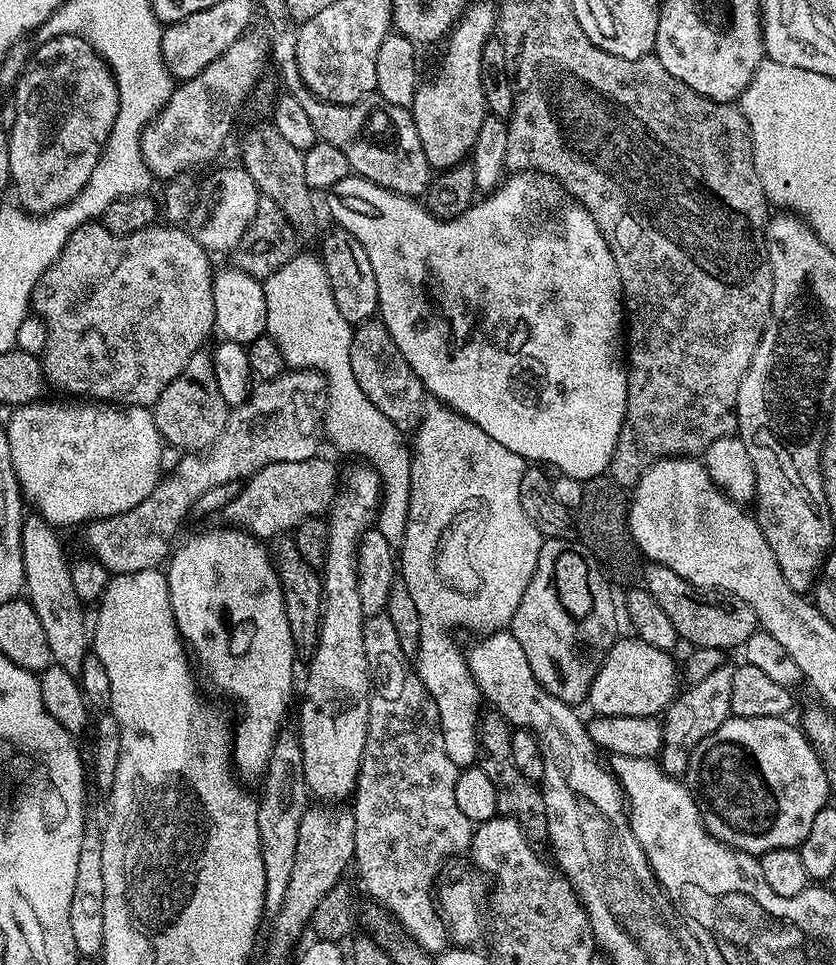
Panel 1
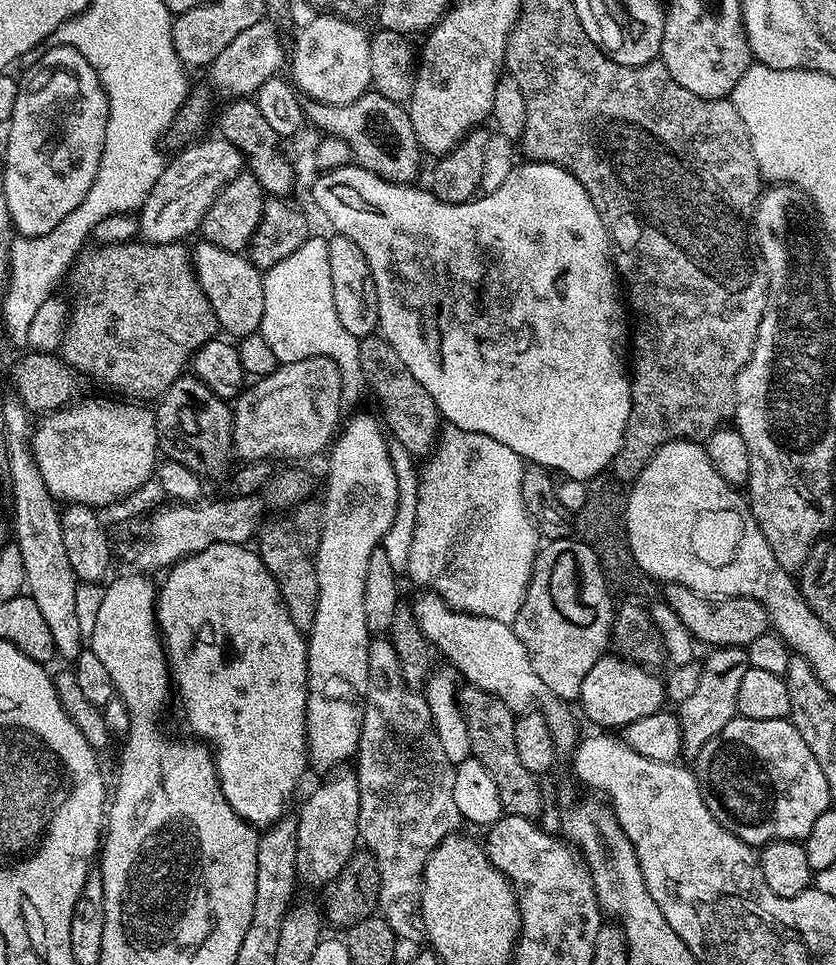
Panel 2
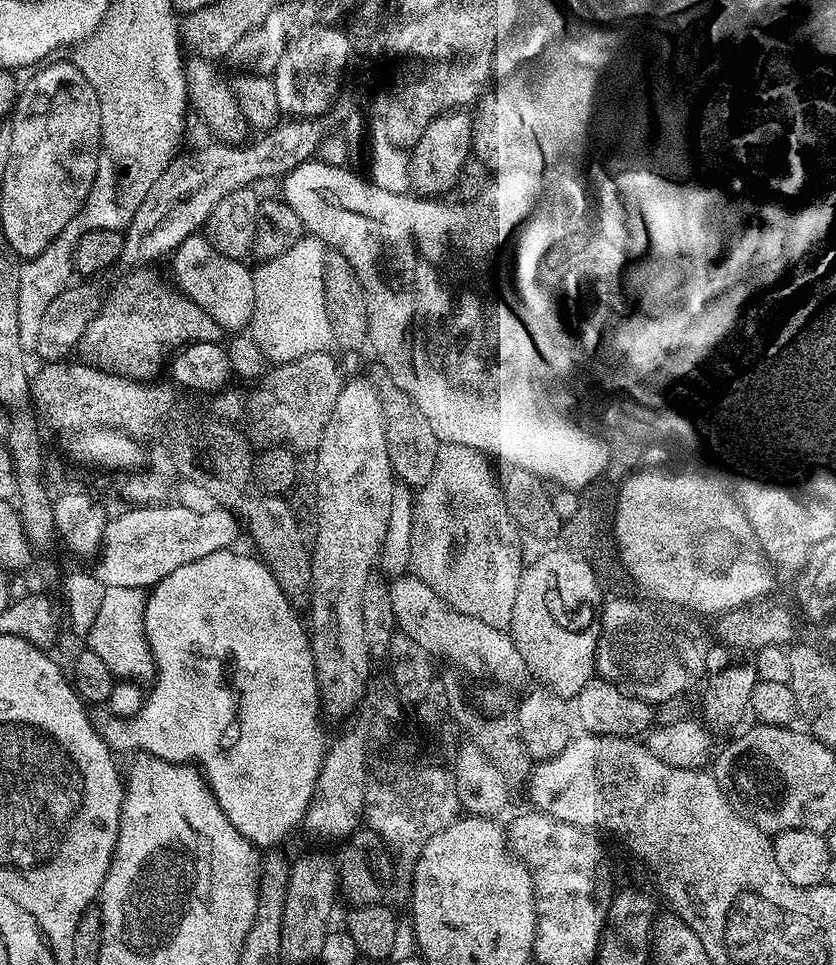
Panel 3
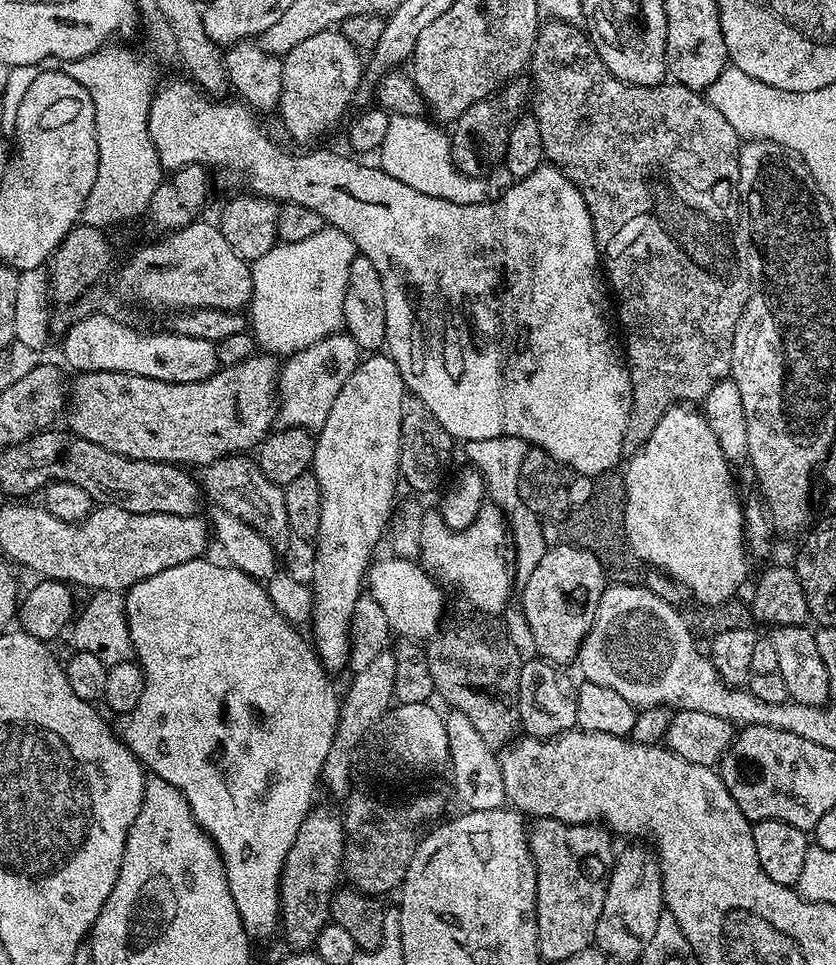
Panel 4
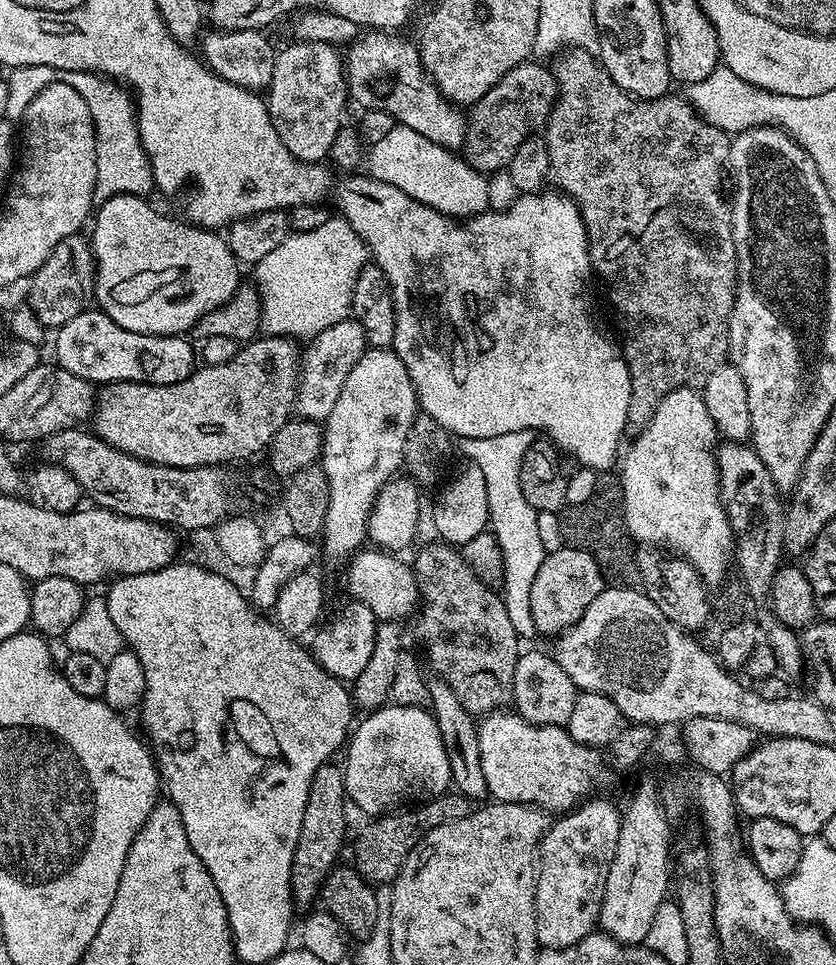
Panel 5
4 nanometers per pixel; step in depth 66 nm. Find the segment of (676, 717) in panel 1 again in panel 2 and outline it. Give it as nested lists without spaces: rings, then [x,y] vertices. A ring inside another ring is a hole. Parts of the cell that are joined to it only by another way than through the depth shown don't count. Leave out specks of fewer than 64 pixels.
[[[747,647],[743,648],[716,648],[708,657],[702,660],[703,672],[700,685],[690,698],[678,704],[680,729],[682,730],[683,755],[694,758],[702,750],[702,746],[710,738],[714,738],[738,713],[738,685],[750,667],[748,663]]]

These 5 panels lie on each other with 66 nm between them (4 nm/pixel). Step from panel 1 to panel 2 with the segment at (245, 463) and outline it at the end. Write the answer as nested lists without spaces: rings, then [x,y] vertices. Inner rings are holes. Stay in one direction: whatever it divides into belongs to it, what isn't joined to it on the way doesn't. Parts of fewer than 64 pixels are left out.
[[[315,356],[280,364],[268,376],[249,383],[234,401],[238,421],[238,431],[232,438],[235,455],[244,462],[278,462],[304,460],[323,453],[341,427],[343,399],[340,371],[330,358]]]

